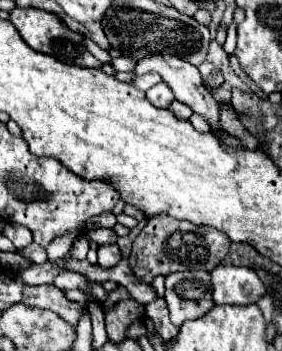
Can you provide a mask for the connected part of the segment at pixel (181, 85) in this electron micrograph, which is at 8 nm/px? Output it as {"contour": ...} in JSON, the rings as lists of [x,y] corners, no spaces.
{"contour":[[[144,57],[136,65],[136,75],[144,75],[148,71],[156,71],[162,75],[164,83],[174,91],[176,99],[190,105],[194,113],[200,113],[210,119],[212,131],[220,131],[218,127],[218,101],[210,95],[210,91],[202,85],[200,71],[194,65],[188,65],[180,57]]]}

